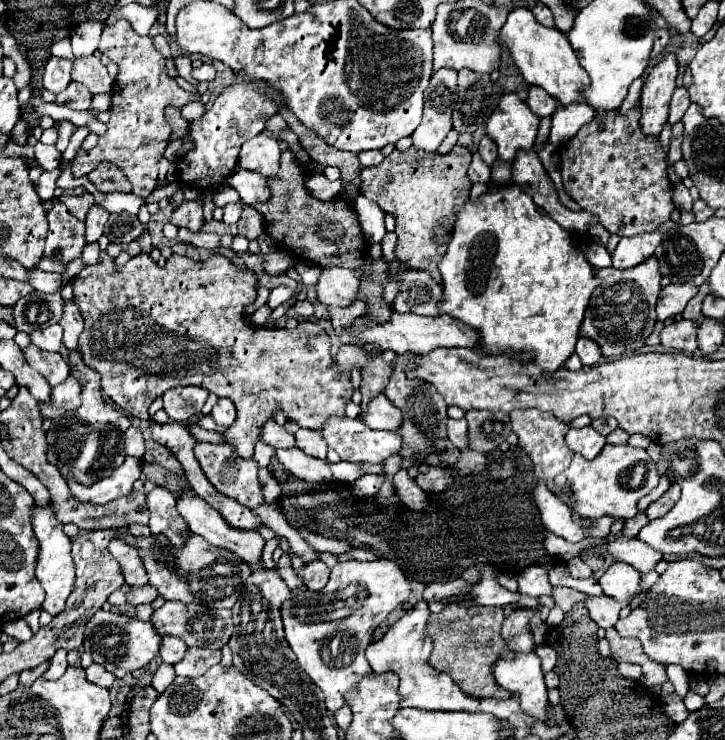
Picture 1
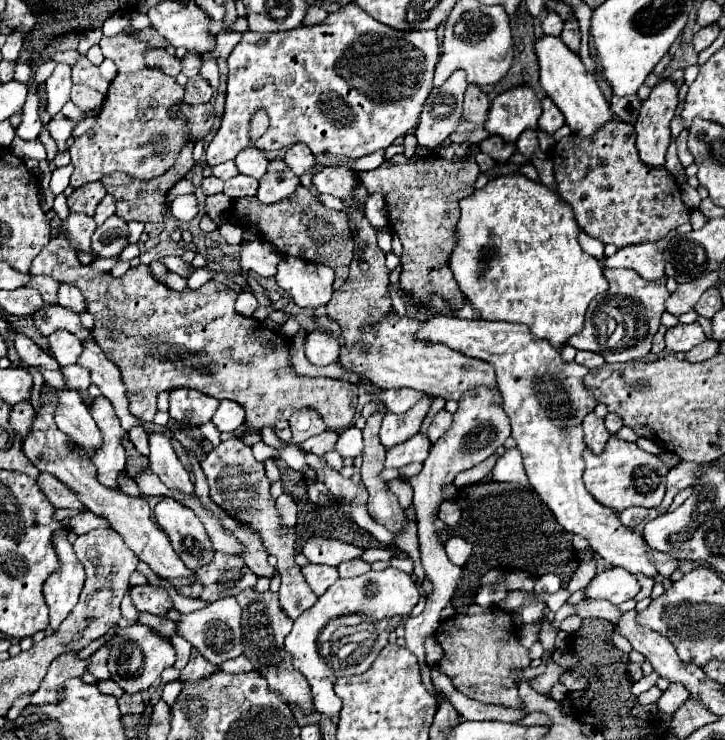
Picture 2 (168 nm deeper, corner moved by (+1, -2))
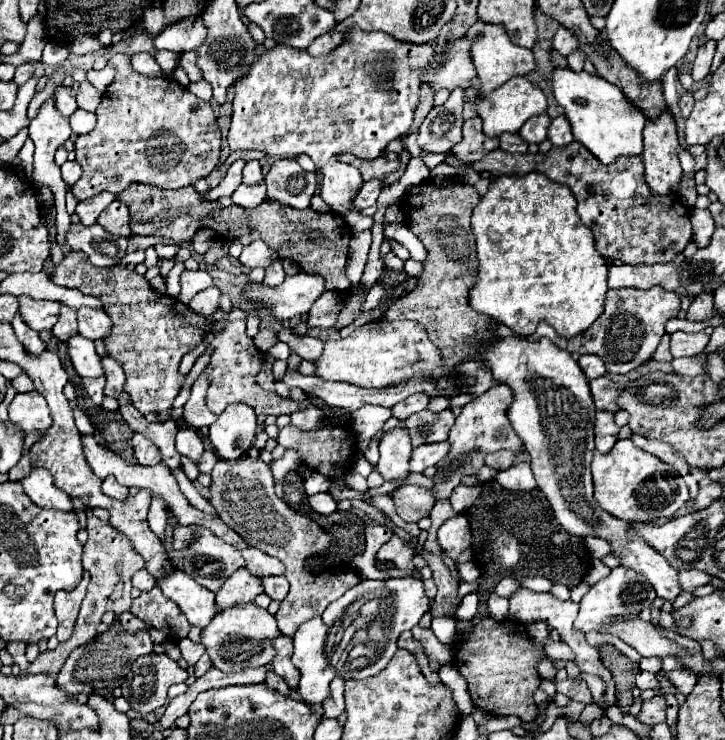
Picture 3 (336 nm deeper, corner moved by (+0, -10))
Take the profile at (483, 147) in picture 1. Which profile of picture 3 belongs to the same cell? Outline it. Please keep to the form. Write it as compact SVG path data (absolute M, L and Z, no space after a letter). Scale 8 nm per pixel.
M503 134L499 136L499 148L505 150L505 152L519 152L519 154L525 154L527 152L527 144L521 140L519 134Z

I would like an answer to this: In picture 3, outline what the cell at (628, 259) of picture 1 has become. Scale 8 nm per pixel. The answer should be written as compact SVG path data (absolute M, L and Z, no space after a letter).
M675 258L675 260L671 260L671 262L659 262L659 264L641 264L641 266L629 266L629 264L613 264L613 266L609 266L609 288L623 288L623 286L633 286L633 288L641 288L641 290L645 290L645 288L653 288L653 286L661 286L661 288L667 288L667 290L677 290L677 292L683 292L683 294L687 294L685 290L683 290L683 286L679 284L679 258Z

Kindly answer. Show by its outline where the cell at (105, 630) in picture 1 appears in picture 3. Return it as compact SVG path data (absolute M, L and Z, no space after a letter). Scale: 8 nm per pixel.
M147 654L147 656L141 656L139 660L135 660L129 666L129 674L131 674L131 684L121 684L123 698L129 700L129 704L131 704L133 710L143 712L143 714L149 714L155 708L159 708L159 706L165 704L167 688L171 684L187 680L187 670L183 670L177 662L173 662L165 654Z

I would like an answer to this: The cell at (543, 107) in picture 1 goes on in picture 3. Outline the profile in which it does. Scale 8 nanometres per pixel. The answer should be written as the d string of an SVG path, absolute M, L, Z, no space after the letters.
M557 116L551 120L549 128L547 128L547 138L551 140L553 146L565 146L573 142L573 134L571 134L571 124L565 116Z

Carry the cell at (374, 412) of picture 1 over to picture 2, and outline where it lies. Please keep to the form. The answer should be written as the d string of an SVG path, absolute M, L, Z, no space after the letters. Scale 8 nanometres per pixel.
M424 396L414 408L410 408L404 414L386 412L384 420L382 420L382 428L380 428L382 446L386 446L386 450L390 450L390 448L406 442L414 434L418 434L420 432L420 424L426 418L430 406L432 406L432 398Z

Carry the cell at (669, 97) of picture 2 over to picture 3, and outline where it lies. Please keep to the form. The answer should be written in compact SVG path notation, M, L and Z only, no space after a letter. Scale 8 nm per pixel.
M669 110L661 112L655 120L647 120L643 130L643 164L645 182L653 194L671 194L677 190L679 178L683 174L679 166L677 150L677 128L675 118Z

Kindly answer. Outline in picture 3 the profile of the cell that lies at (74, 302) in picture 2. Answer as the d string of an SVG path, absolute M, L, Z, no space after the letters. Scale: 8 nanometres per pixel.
M79 308L77 310L77 320L79 320L79 334L89 338L89 340L105 338L109 328L111 328L111 320L105 314L105 310Z

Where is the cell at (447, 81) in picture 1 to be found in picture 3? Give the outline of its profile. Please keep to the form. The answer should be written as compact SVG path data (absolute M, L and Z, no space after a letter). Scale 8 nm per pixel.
M455 88L443 106L431 108L419 128L419 146L427 152L449 152L461 140L465 90Z

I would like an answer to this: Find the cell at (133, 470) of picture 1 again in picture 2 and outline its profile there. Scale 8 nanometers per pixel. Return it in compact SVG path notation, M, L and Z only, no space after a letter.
M40 472L36 482L54 508L82 508L82 502L78 500L78 496L74 496L70 488L62 486L60 480L54 480L54 476L50 476L48 472Z

